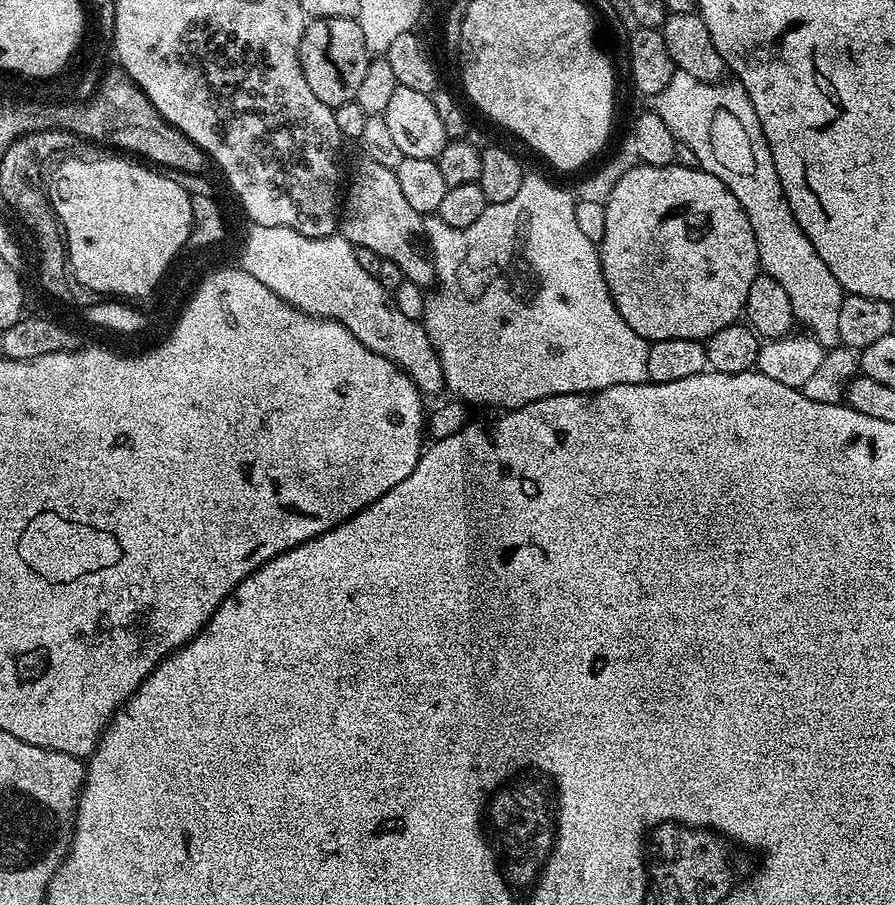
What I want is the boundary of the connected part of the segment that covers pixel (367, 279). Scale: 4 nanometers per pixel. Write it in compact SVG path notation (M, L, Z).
M252 224L248 237L244 240L244 249L240 252L239 267L246 274L258 278L266 290L270 290L286 303L294 305L307 316L319 316L321 320L336 320L362 342L374 354L382 354L392 363L397 364L408 376L421 393L445 391L442 364L438 362L434 346L426 334L423 323L406 318L402 310L398 310L393 297L384 289L374 276L366 274L354 258L354 246L346 237L339 234L322 238L306 238L298 234L298 230L290 230L286 226L262 226Z

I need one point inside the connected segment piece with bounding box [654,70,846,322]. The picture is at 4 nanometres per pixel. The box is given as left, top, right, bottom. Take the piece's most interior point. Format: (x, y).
(718, 121)

